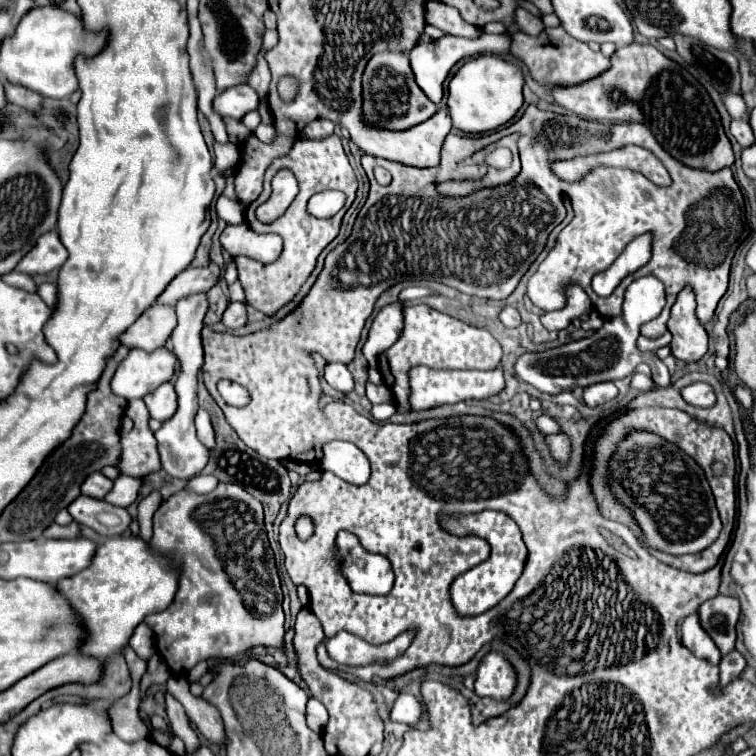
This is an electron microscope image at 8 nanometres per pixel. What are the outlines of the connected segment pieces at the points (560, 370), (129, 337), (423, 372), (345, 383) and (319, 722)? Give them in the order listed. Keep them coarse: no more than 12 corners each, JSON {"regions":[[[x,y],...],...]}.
{"regions":[[[649,316],[603,328],[545,352],[521,354],[515,376],[547,394],[631,376]],[[153,304],[121,336],[121,344],[153,352],[165,346],[177,318]],[[436,370],[411,376],[413,410],[481,400],[505,386],[503,370]],[[325,364],[323,378],[339,392],[353,390],[345,364]],[[319,700],[307,702],[307,726],[321,734],[327,710]]]}

